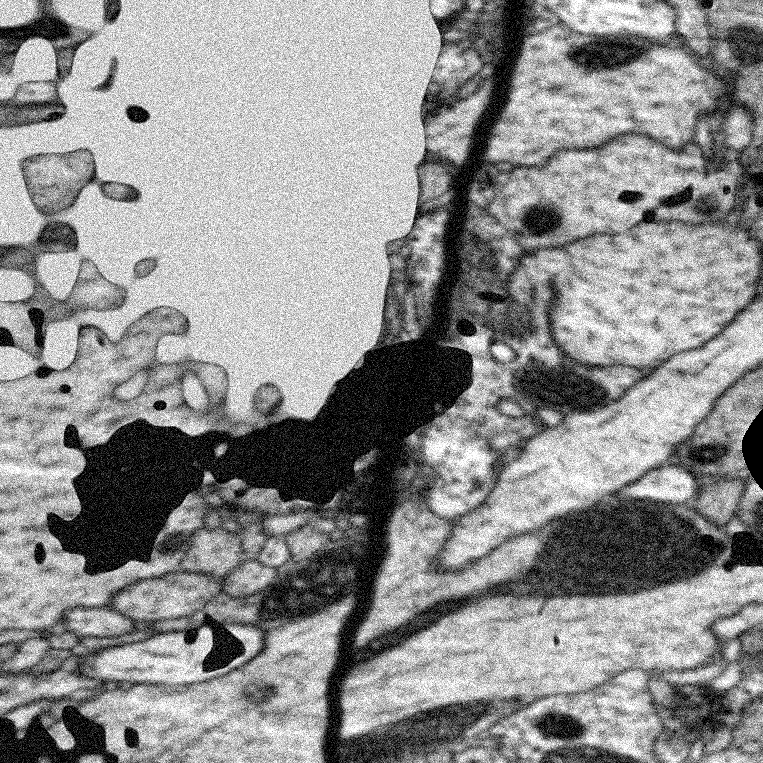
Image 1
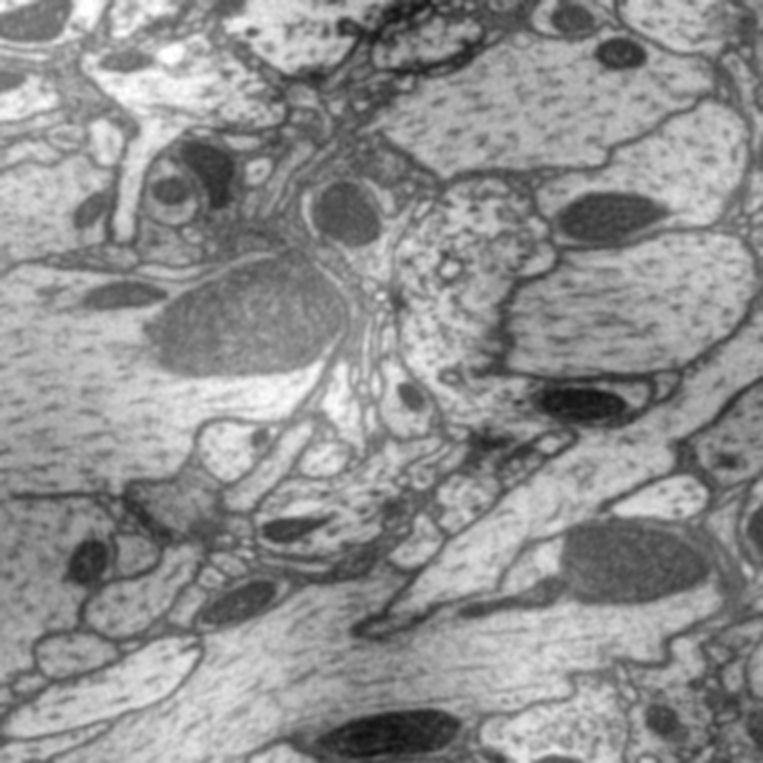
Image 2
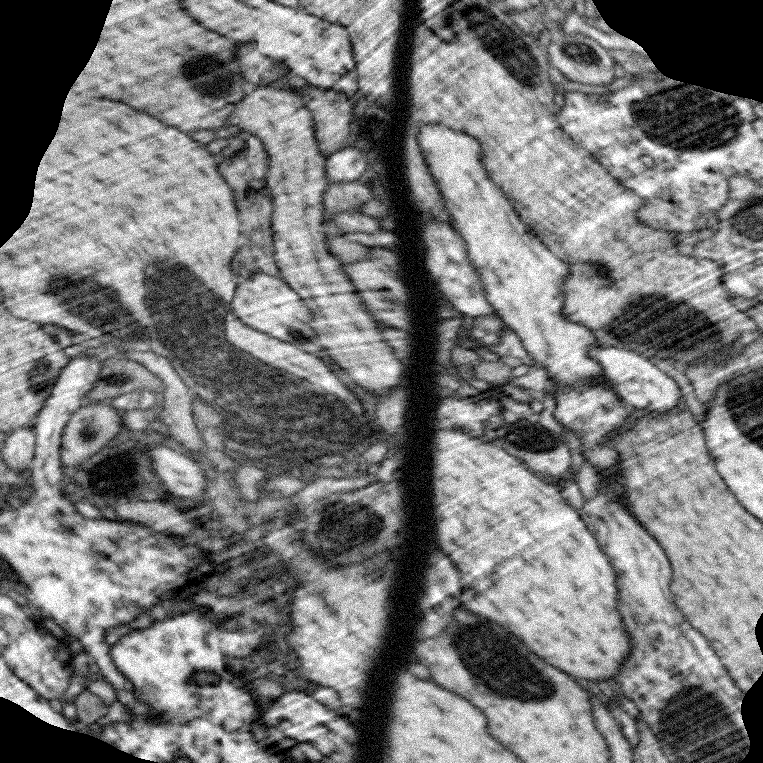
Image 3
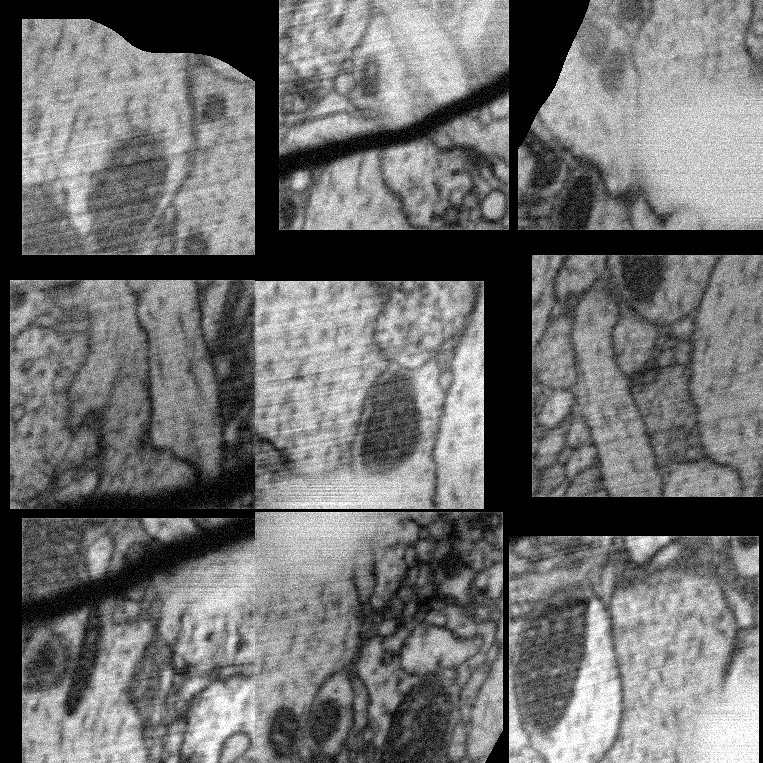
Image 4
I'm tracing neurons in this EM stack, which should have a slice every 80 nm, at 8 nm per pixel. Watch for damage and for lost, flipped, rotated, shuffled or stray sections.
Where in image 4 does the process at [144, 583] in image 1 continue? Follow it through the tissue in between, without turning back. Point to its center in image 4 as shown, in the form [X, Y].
[630, 478]

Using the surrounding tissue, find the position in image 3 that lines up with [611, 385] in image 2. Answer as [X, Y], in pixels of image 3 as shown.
[541, 467]

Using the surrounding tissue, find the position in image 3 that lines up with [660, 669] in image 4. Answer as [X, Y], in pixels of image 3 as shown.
[681, 489]

